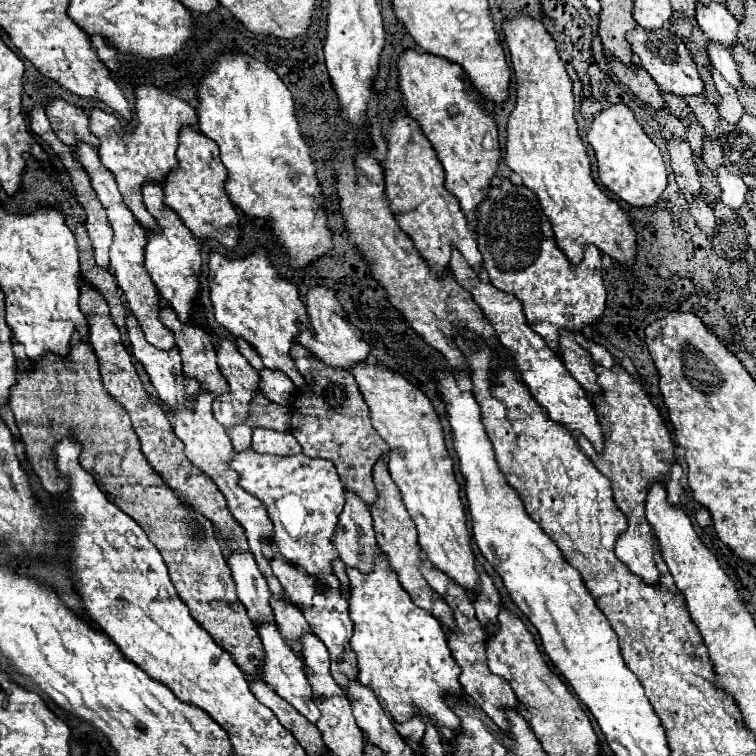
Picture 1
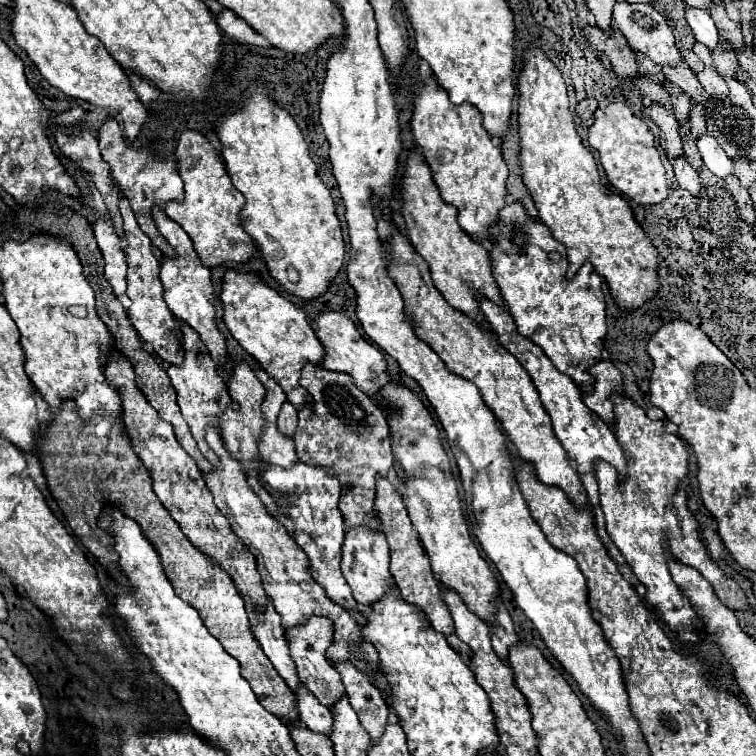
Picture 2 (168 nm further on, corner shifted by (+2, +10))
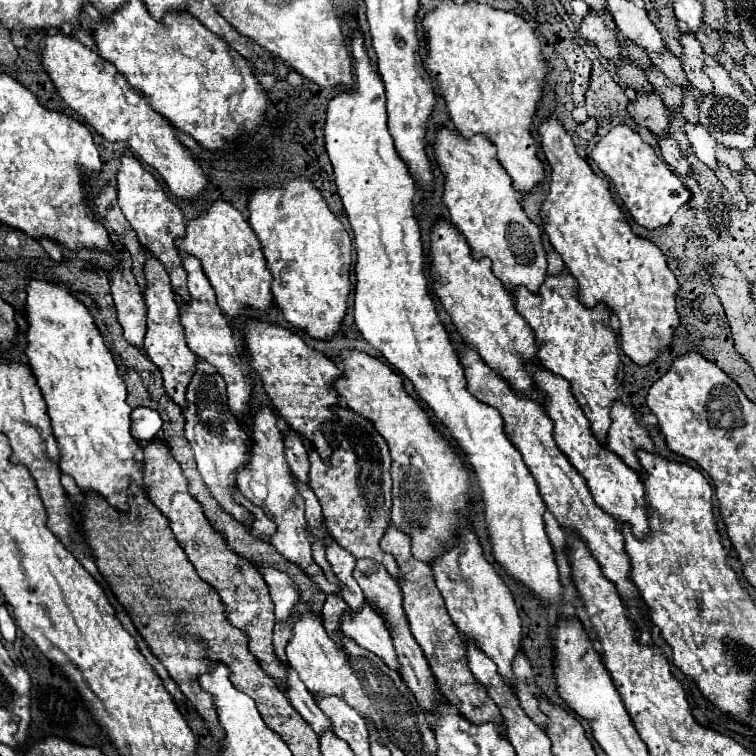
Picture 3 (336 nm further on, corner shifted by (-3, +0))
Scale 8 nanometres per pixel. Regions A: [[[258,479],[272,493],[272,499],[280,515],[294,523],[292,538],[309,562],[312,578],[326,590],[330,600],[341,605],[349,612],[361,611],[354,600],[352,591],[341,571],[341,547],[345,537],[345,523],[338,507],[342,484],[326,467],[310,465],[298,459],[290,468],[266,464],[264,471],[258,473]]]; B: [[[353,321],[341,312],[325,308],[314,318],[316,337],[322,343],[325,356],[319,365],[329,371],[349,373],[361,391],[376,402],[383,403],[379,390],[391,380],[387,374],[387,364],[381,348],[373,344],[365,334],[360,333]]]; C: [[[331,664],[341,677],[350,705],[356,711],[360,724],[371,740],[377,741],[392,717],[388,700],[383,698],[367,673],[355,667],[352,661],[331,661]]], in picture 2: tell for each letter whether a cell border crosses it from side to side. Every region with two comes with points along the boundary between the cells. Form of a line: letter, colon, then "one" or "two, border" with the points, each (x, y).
A: one
B: one
C: one

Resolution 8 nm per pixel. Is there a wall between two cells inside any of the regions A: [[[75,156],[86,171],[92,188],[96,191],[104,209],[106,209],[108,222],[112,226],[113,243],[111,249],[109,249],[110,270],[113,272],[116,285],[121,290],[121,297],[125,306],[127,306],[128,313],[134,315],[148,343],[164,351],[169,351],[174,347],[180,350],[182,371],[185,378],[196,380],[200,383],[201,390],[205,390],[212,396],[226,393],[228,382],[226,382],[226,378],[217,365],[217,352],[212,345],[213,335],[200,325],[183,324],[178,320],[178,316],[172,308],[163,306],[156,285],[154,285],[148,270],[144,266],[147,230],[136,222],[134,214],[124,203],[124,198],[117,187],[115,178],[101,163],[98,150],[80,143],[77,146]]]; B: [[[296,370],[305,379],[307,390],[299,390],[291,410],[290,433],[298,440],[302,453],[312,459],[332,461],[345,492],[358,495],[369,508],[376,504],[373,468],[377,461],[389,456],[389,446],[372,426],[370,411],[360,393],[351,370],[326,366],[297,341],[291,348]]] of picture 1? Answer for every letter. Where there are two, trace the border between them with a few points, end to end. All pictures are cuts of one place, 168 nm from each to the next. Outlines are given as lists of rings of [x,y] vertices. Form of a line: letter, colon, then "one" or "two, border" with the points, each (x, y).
A: two, border (163, 306), (159, 310), (159, 319), (173, 334), (174, 342), (177, 346)
B: one

